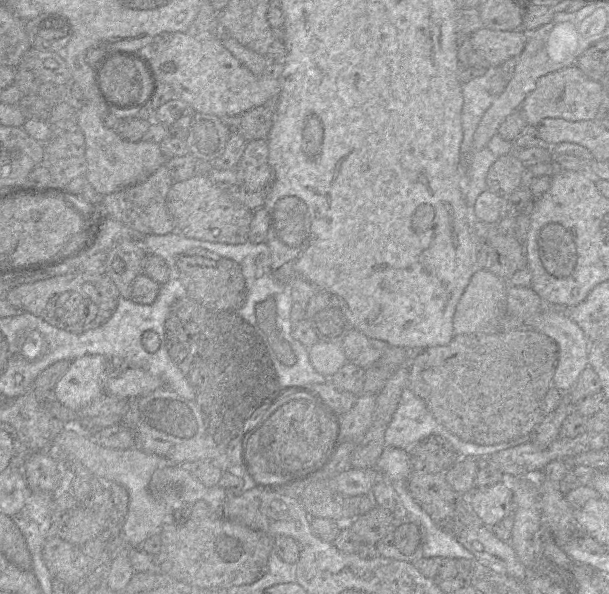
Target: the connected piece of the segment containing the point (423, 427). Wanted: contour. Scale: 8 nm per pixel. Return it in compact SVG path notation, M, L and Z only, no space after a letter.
M406 387L385 431L385 446L409 450L433 434L447 439L450 431L445 427L437 428L435 421L425 402Z

